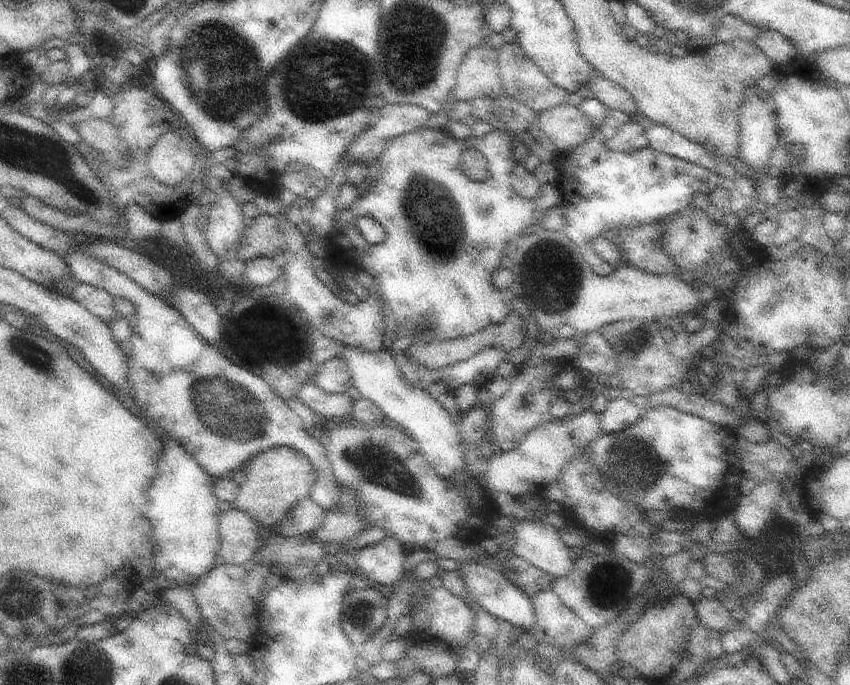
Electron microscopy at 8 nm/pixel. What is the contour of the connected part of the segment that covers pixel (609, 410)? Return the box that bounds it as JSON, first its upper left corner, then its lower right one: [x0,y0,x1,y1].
[599,396,643,434]

